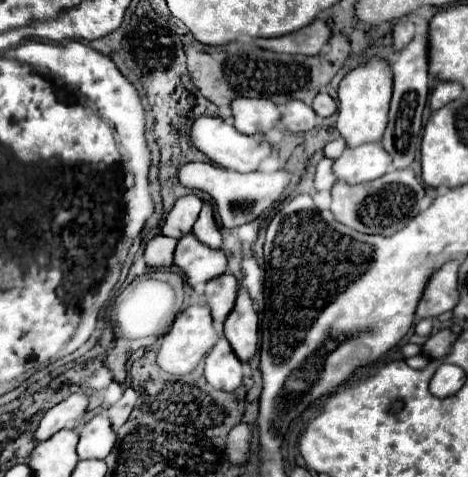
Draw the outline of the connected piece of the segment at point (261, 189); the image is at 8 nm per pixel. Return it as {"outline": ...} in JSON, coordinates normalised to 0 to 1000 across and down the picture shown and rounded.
{"outline":[[[451,340],[395,344],[395,348],[387,348],[387,361],[378,369],[382,369],[387,386],[395,386],[400,394],[434,398],[455,415],[464,449],[481,478],[506,478],[506,474],[519,474],[528,465],[541,465],[545,457],[553,457],[579,428],[592,423],[592,415],[600,415],[605,398],[622,382],[622,361],[613,361],[613,356],[515,365],[502,356],[459,348]]]}

